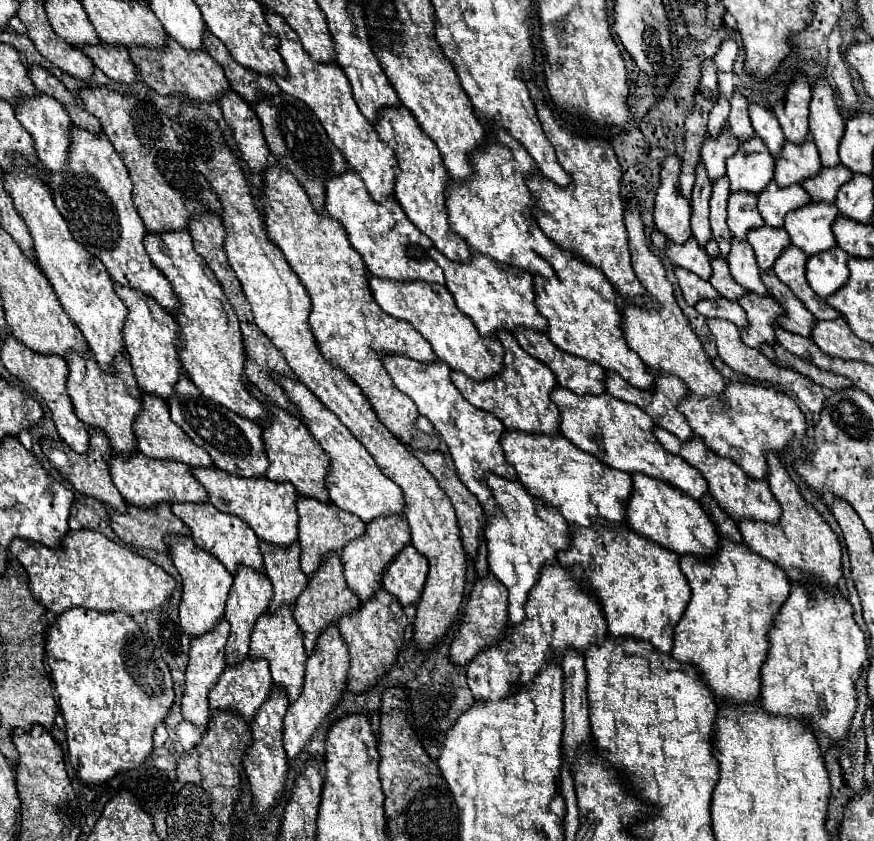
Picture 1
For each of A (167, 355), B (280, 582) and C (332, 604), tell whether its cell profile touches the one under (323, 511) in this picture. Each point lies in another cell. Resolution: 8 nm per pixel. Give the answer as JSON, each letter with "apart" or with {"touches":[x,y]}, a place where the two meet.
{"A":"apart","B":{"touches":[300,561]},"C":{"touches":[323,562]}}

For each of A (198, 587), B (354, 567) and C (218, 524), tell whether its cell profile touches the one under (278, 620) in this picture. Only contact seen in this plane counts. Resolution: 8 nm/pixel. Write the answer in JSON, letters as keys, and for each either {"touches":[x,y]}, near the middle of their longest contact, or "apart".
{"A":"apart","B":"apart","C":"apart"}

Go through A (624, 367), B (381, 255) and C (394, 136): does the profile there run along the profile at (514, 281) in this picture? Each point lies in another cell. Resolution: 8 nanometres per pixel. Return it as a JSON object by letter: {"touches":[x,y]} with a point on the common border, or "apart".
{"A":{"touches":[536,306]},"B":{"touches":[437,264]},"C":{"touches":[453,259]}}

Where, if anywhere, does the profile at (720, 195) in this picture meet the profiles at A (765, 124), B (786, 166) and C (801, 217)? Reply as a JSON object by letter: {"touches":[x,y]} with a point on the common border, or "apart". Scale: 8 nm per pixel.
{"A":"apart","B":"apart","C":"apart"}

